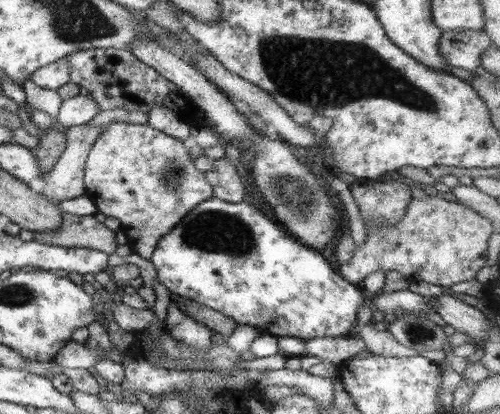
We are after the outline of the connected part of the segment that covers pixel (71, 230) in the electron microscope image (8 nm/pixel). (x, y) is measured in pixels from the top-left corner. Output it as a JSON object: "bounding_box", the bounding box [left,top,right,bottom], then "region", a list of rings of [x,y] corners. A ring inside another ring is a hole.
{"bounding_box":[33,212,117,255],"region":[[[63,212],[62,224],[54,230],[34,233],[33,240],[42,244],[48,244],[64,248],[91,248],[106,252],[107,255],[114,253],[117,242],[115,241],[116,232],[99,222],[95,215],[76,216]]]}

